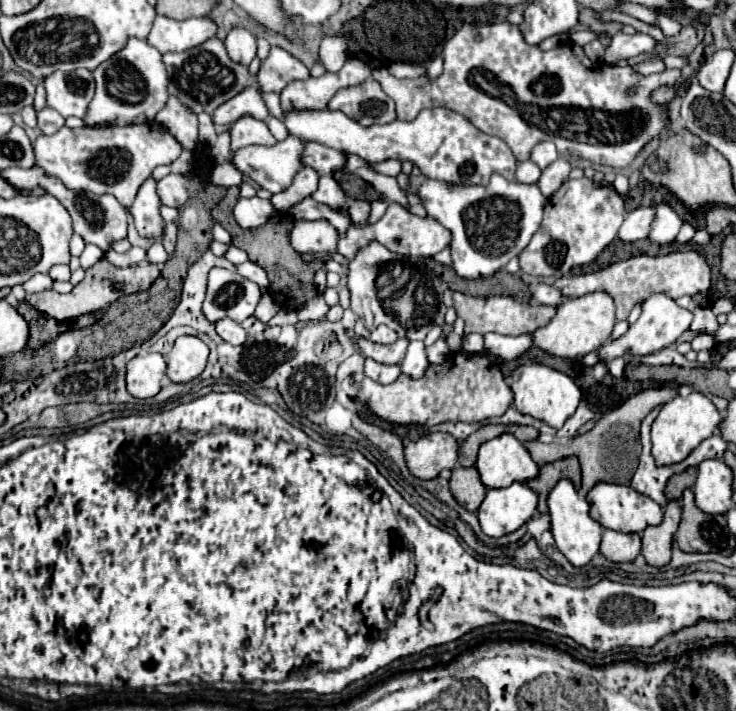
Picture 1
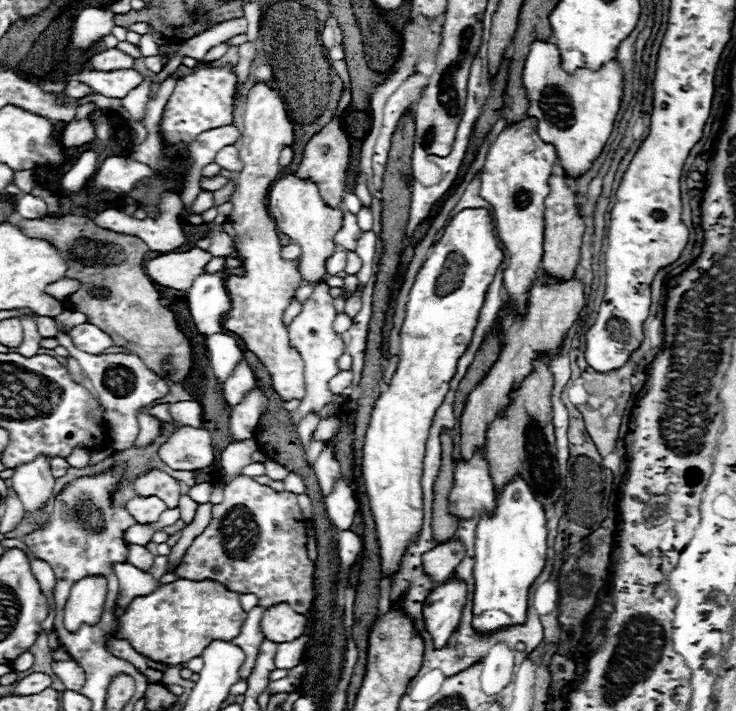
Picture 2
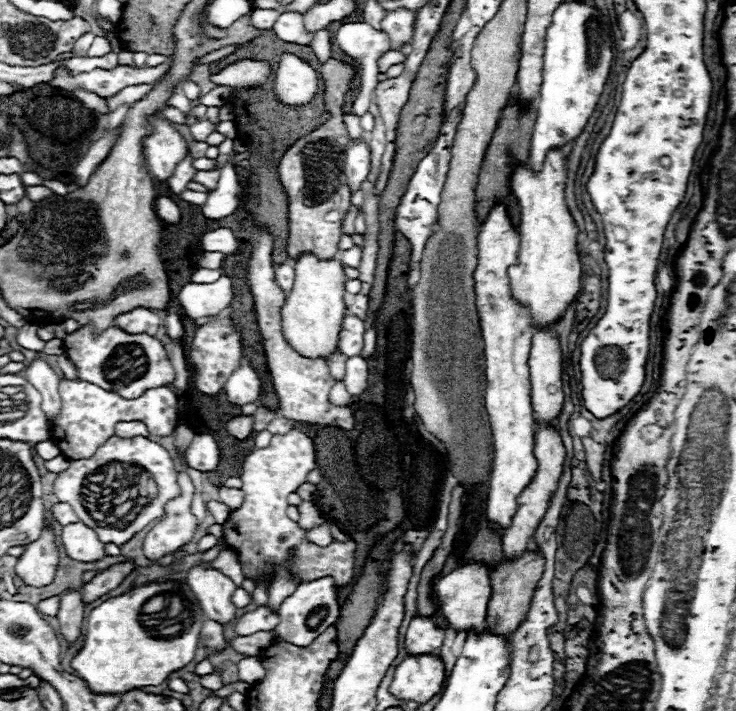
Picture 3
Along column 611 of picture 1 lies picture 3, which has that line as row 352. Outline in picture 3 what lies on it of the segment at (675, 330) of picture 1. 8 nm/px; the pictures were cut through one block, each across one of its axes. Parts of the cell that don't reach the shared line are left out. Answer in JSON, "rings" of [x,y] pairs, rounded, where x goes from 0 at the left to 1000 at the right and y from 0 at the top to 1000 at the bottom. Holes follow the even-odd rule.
{"rings":[[[467,444],[465,461],[459,467],[459,492],[467,501],[486,501],[495,489],[495,467],[497,456],[486,444]]]}

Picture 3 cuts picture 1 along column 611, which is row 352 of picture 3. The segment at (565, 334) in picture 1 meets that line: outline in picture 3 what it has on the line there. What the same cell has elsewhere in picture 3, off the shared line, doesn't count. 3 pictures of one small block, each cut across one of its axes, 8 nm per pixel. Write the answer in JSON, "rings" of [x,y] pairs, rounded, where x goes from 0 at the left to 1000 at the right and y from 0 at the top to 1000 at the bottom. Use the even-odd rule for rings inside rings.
{"rings":[[[424,357],[408,360],[399,374],[402,394],[397,411],[389,416],[383,433],[383,461],[386,475],[408,501],[418,504],[448,504],[459,492],[459,467],[465,447],[470,444],[467,430],[467,377],[459,366],[432,366]]]}

